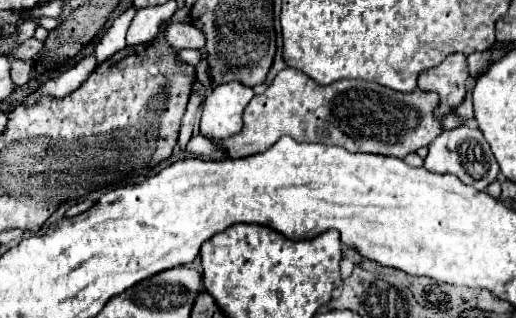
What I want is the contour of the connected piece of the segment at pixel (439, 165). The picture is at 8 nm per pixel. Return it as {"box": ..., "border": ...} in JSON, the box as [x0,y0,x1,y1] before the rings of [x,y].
{"box":[424,126,498,190],"border":[[[460,126],[448,132],[442,132],[430,146],[428,146],[428,156],[424,160],[424,168],[436,174],[454,174],[458,176],[464,184],[474,186],[476,190],[486,190],[490,182],[496,180],[498,174],[498,162],[484,140],[482,132],[478,128],[470,126]]]}

